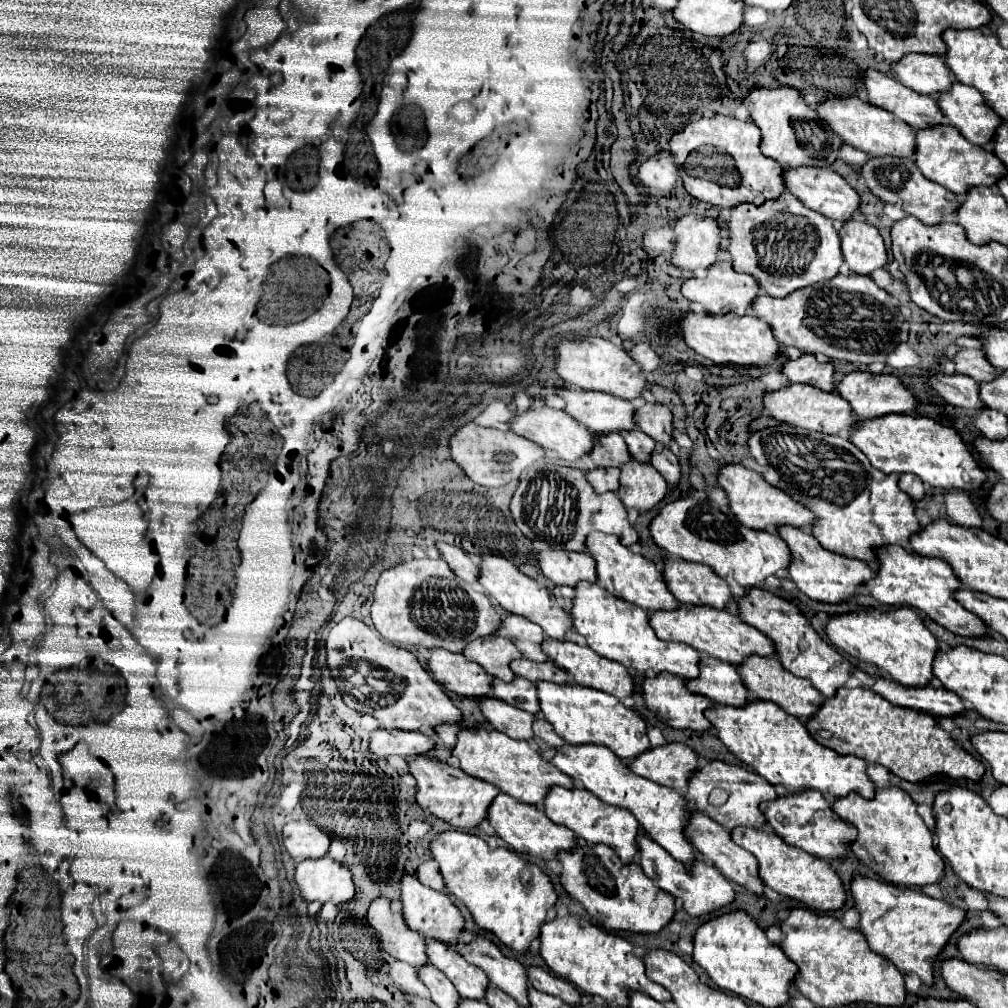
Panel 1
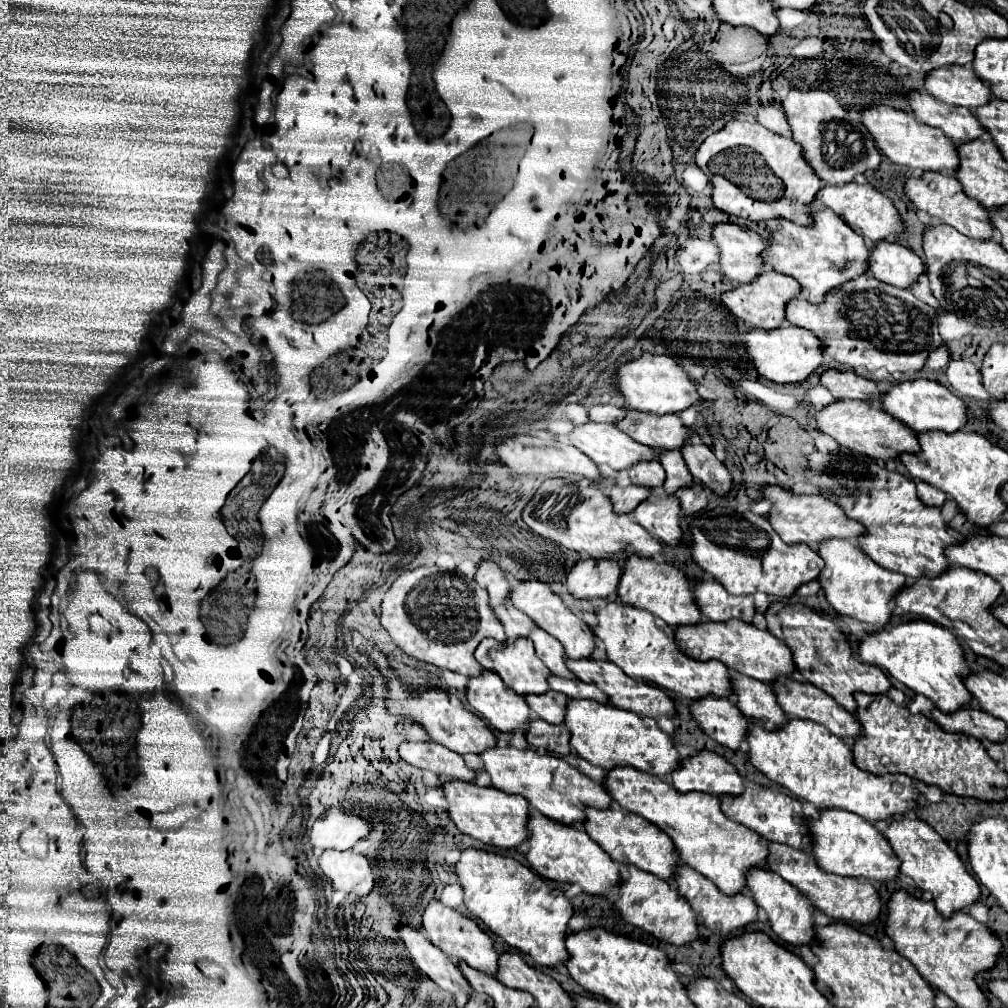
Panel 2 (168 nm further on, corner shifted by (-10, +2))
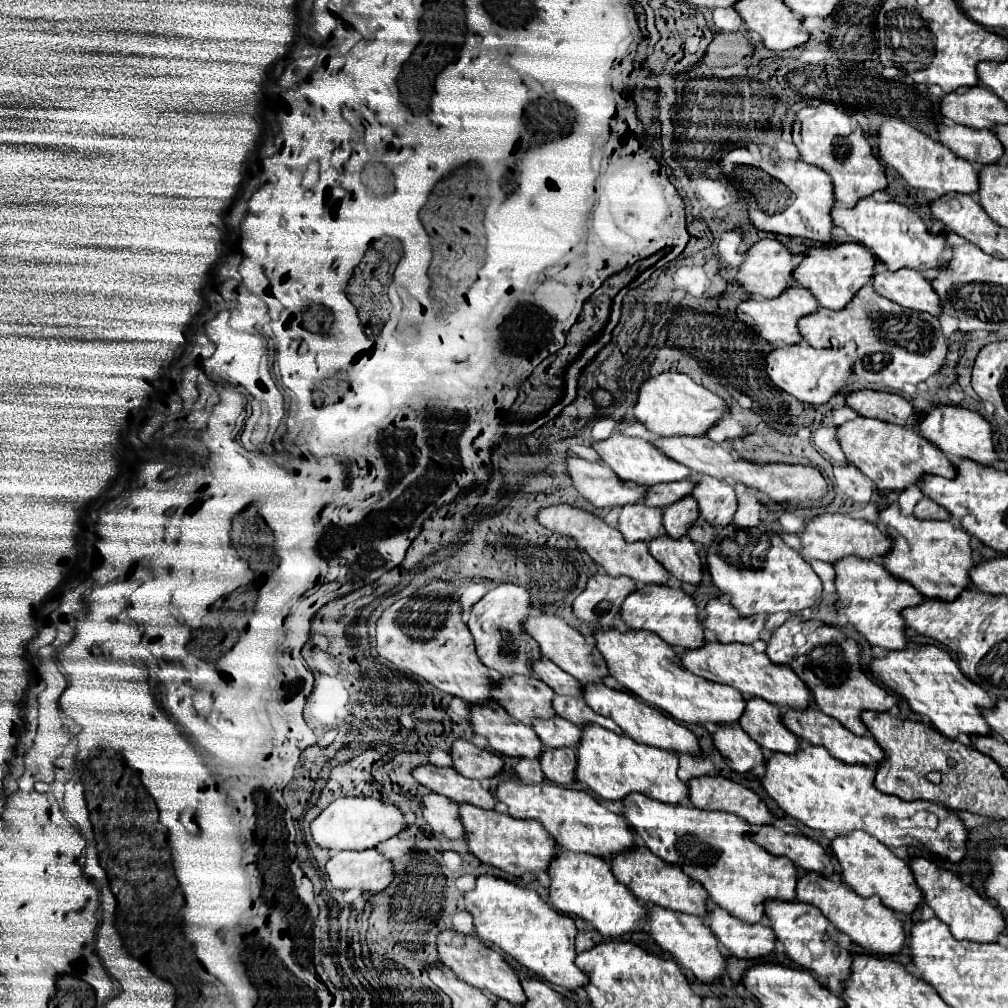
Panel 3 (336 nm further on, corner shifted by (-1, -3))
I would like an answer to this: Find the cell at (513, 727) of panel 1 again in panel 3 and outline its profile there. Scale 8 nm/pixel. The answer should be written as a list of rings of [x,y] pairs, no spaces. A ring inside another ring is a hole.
[[[544,747],[540,755],[540,765],[544,775],[558,785],[572,785],[576,769],[576,751],[572,747]]]

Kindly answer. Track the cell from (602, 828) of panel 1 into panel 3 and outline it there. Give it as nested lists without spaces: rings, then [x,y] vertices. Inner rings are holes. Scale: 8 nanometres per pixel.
[[[634,847],[634,851],[630,851],[630,855],[614,855],[614,859],[610,859],[610,869],[614,873],[614,877],[624,883],[626,887],[630,887],[630,891],[646,901],[646,903],[656,903],[660,907],[672,909],[672,911],[682,911],[682,913],[692,913],[702,917],[704,909],[706,909],[706,891],[694,881],[690,879],[682,867],[674,867],[672,863],[666,863],[662,859],[658,859],[648,847]]]

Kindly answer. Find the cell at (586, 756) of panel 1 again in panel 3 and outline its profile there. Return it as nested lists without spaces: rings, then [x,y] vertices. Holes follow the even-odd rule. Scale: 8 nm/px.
[[[642,793],[628,795],[620,803],[626,823],[630,823],[642,843],[660,859],[678,863],[684,873],[696,879],[708,891],[710,899],[730,915],[748,923],[758,923],[764,919],[762,903],[766,899],[794,901],[798,877],[794,863],[770,855],[764,847],[750,841],[748,833],[754,831],[754,827],[744,819],[726,811],[658,803]]]

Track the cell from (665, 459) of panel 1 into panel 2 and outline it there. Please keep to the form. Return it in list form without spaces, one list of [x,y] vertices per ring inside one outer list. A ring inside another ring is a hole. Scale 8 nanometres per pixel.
[[[697,482],[689,488],[683,488],[675,494],[681,502],[681,510],[687,514],[687,516],[695,516],[697,512],[705,510],[707,506],[707,494],[703,490],[703,486],[699,486]]]

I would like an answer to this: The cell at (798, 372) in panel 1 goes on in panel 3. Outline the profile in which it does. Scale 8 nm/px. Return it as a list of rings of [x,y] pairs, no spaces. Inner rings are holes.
[[[852,391],[846,393],[846,405],[852,407],[858,415],[882,419],[886,423],[898,423],[912,427],[918,411],[896,393],[882,391]]]

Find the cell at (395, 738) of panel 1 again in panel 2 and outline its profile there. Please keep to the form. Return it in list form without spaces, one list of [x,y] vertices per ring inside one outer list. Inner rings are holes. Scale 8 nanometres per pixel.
[[[405,742],[399,748],[399,754],[405,762],[409,762],[415,768],[431,770],[437,776],[441,776],[447,782],[463,780],[463,782],[475,782],[475,772],[465,764],[461,754],[455,754],[453,750],[447,750],[441,744],[435,742]]]

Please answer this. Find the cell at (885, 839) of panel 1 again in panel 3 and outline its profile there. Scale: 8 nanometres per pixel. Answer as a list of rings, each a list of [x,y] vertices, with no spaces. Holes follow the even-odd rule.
[[[924,857],[908,859],[908,865],[914,873],[914,879],[924,895],[924,903],[932,907],[936,917],[946,923],[956,939],[970,939],[970,941],[996,941],[996,937],[1004,931],[1004,915],[984,901],[970,885],[958,879],[948,869],[938,867],[934,861]]]

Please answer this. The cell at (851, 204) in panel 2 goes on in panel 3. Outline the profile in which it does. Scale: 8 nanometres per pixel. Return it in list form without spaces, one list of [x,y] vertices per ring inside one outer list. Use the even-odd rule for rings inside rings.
[[[866,197],[860,199],[856,207],[832,207],[830,215],[838,227],[842,227],[856,243],[862,243],[866,249],[870,249],[890,271],[898,271],[902,267],[918,269],[922,263],[926,263],[928,269],[936,269],[948,263],[944,239],[930,235],[926,223],[900,203],[880,203],[872,197]]]

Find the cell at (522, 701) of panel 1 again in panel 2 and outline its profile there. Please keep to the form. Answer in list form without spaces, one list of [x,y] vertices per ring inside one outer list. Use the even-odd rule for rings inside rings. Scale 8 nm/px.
[[[549,690],[547,694],[539,694],[539,696],[527,696],[525,702],[527,706],[535,712],[537,718],[545,720],[547,724],[563,724],[565,718],[565,706],[567,706],[567,696]]]

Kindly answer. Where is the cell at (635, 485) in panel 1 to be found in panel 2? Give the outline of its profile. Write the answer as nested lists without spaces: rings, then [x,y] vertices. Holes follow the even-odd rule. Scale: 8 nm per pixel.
[[[651,490],[651,498],[635,510],[633,520],[657,536],[663,544],[679,546],[683,542],[681,530],[681,506],[675,496],[667,496],[663,490]]]

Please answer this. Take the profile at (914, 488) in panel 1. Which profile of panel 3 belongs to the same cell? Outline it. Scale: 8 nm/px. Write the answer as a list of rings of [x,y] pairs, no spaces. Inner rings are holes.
[[[922,497],[914,507],[914,517],[918,519],[950,519],[950,513],[928,497]]]

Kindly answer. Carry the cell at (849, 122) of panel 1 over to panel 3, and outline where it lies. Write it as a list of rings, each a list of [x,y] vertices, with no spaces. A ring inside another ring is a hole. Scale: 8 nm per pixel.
[[[900,119],[882,121],[878,127],[876,143],[878,143],[876,145],[878,157],[882,159],[882,163],[896,169],[908,181],[908,185],[916,189],[930,189],[938,197],[948,195],[948,193],[976,193],[978,191],[978,171],[970,161],[956,157],[948,147],[920,133],[912,125],[902,123]]]

